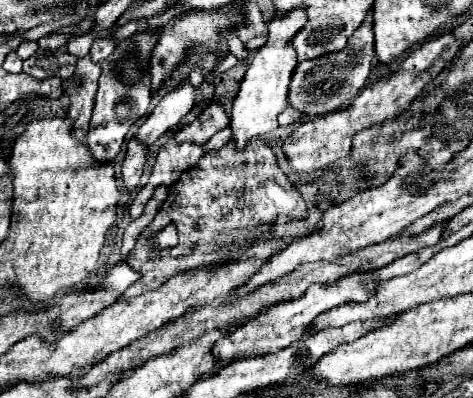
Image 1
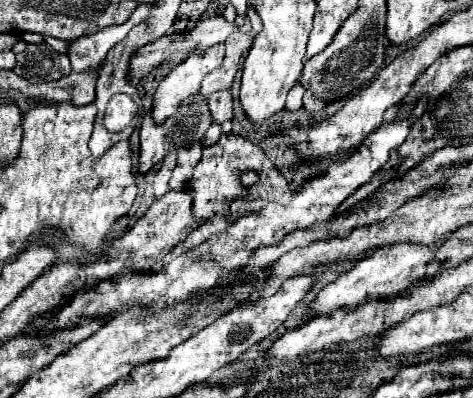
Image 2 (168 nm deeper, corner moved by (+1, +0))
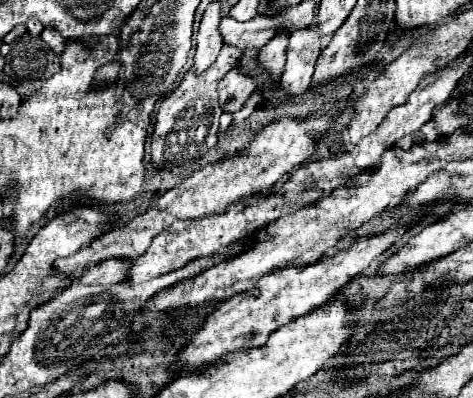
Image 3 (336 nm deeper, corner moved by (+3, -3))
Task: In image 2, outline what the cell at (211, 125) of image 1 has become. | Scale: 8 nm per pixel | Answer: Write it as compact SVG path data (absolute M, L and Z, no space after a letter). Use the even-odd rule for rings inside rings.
M231 90L213 94L209 98L209 110L211 110L213 124L223 124L225 120L231 120L233 118L233 98L231 98Z

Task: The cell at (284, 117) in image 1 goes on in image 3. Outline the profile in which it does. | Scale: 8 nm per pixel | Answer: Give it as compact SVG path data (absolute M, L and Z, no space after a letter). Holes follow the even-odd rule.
M301 29L289 35L287 63L281 77L281 89L295 97L309 89L315 61L321 53L321 37L315 29Z

